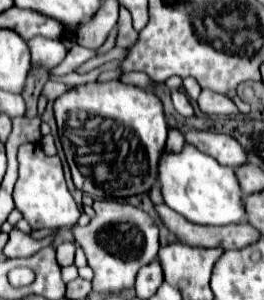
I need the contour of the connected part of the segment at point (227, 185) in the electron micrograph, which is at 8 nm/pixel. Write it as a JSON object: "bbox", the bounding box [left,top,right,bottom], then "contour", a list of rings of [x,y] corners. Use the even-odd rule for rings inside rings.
{"bbox":[159,145,247,225],"contour":[[[185,145],[179,155],[163,151],[159,163],[159,181],[165,205],[199,225],[239,225],[247,223],[245,193],[231,167],[221,167],[213,157],[203,155],[193,145]]]}

